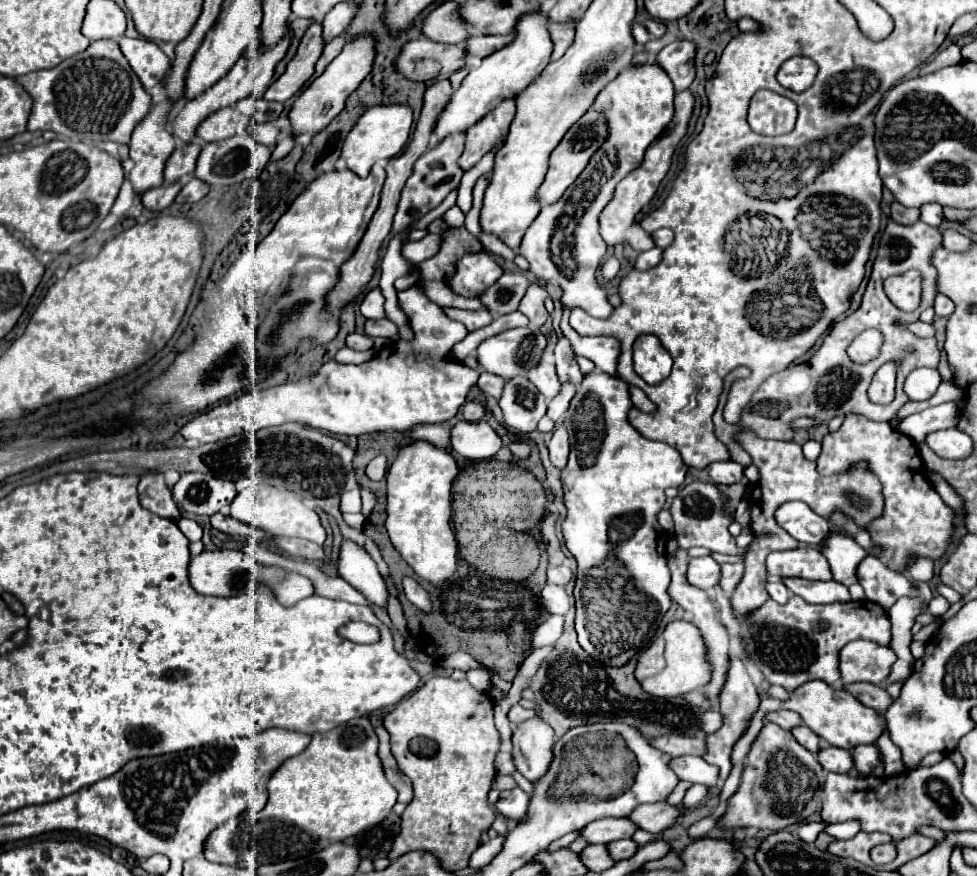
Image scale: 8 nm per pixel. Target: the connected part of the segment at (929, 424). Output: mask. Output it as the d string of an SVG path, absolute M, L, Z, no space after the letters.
M940 404L934 408L928 408L924 412L906 416L898 422L896 430L900 430L902 434L906 434L908 438L912 438L916 444L920 444L924 440L926 434L930 434L932 430L942 430L942 428L950 428L954 424L958 424L960 412L956 408L956 404Z

